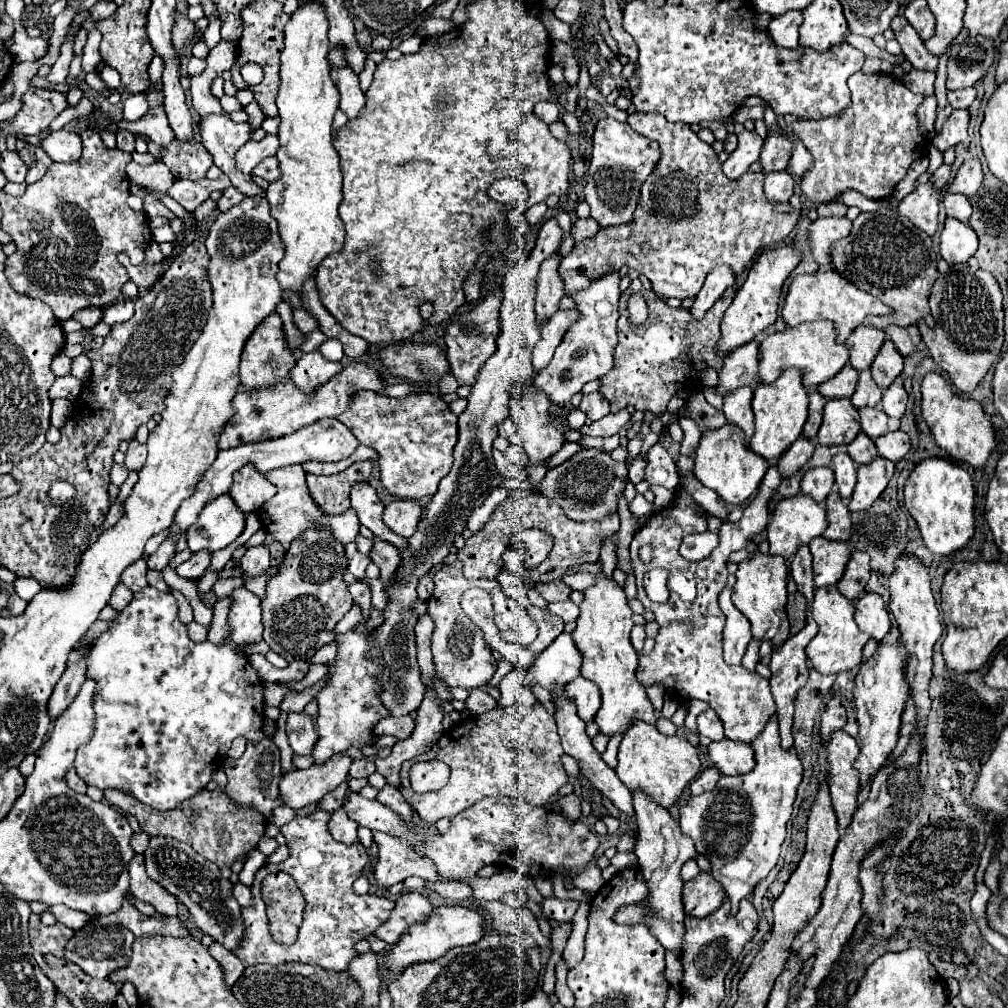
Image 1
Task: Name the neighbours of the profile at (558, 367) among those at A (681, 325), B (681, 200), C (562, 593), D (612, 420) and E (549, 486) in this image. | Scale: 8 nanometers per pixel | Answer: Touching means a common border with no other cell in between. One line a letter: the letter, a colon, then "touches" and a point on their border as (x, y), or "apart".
A: touches (617, 337)
B: touches (593, 282)
C: apart
D: apart
E: apart

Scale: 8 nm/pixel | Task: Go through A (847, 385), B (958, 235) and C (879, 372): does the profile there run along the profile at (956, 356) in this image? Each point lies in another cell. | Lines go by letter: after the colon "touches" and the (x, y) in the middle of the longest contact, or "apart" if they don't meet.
A: apart
B: touches (959, 263)
C: apart

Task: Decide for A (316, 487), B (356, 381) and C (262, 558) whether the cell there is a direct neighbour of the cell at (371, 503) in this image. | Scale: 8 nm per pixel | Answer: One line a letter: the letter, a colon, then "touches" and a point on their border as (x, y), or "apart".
A: touches (352, 489)
B: apart
C: apart

